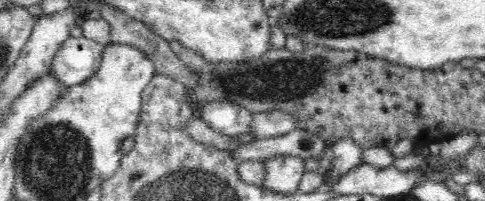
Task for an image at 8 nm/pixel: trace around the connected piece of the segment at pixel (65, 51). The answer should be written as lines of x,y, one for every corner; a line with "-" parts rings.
69,36
55,52
51,73
65,88
83,84
99,70
105,47
83,36

